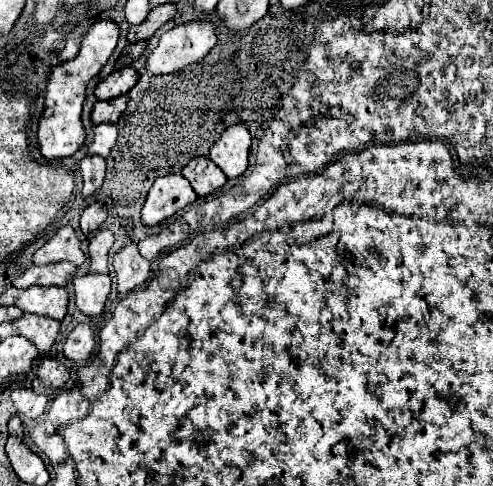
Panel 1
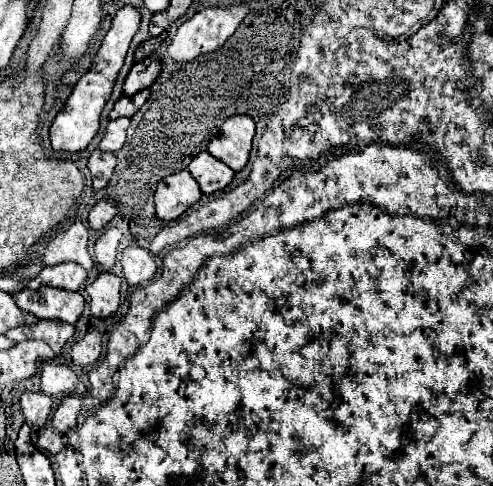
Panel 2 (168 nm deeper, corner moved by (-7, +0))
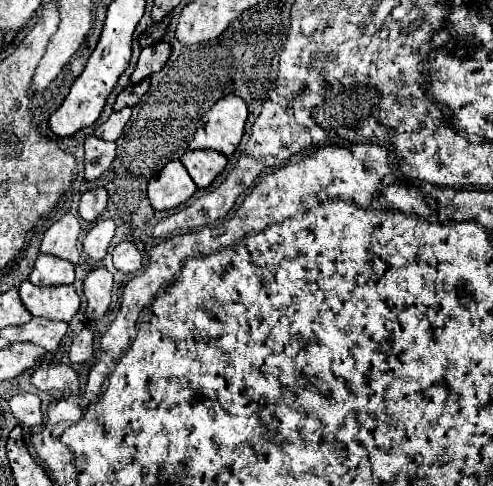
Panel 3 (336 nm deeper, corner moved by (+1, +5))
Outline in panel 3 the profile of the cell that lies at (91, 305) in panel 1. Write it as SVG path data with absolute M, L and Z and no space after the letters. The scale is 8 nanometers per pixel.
M104 267L94 269L84 279L84 295L88 299L86 313L90 319L98 319L110 307L110 293L112 293L112 273Z

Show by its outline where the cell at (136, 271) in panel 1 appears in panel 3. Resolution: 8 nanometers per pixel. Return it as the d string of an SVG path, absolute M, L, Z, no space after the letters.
M129 241L120 243L112 251L114 257L114 267L122 273L136 273L142 267L142 255Z

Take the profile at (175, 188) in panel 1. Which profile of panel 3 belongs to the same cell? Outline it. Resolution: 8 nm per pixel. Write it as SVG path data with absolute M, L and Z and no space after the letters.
M180 161L168 163L158 177L148 183L148 199L156 211L174 209L188 201L196 191L194 181Z

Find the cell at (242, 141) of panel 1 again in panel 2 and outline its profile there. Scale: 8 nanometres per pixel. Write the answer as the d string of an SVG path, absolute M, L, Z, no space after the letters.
M234 114L222 124L220 134L210 140L206 152L210 152L214 158L222 160L234 172L238 172L248 162L252 138L254 138L254 120L246 114Z

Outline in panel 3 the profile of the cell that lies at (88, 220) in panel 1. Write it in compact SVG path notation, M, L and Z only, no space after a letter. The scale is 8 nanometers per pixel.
M104 187L86 191L80 199L80 217L88 223L94 223L100 213L106 209L106 201L108 201L108 193Z

